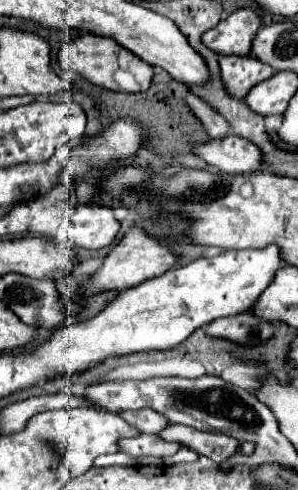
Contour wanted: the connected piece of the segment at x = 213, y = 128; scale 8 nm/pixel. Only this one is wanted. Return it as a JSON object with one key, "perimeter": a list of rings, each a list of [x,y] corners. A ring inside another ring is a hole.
{"perimeter":[[[189,91],[185,101],[193,109],[193,113],[201,119],[201,123],[205,125],[205,131],[209,133],[209,137],[221,139],[221,137],[229,135],[229,131],[231,131],[229,121],[217,109],[213,109],[207,101],[203,101],[195,91]]]}

